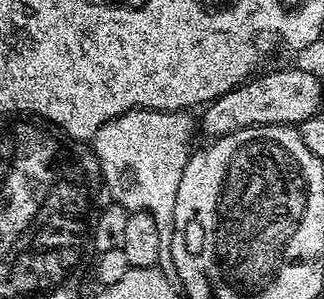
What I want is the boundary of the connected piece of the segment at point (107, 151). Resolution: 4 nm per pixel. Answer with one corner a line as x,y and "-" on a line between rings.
129,111
100,129
96,129
92,140
94,158
100,165
101,182
111,190
113,202
125,207
128,212
146,211
156,221
160,232
160,257
158,270
163,275
176,276
176,261
172,261
172,233
174,232
174,214
176,213
176,189
180,189
180,177
184,165
192,154
190,138
196,135
196,119
186,111

